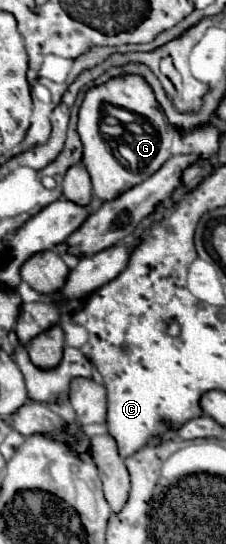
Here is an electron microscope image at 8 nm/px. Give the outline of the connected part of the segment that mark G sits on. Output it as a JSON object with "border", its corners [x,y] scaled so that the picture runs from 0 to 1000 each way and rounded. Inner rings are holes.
{"border":[[[535,136],[385,165],[350,199],[367,301],[412,335],[412,360],[491,368],[695,316],[748,290],[765,246],[677,162],[615,136]],[[491,246],[527,257],[491,257]]]}

